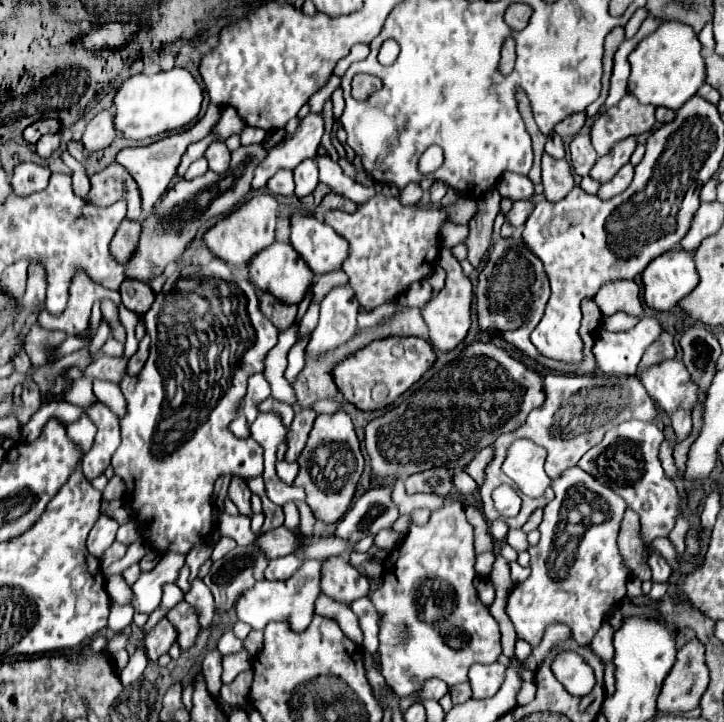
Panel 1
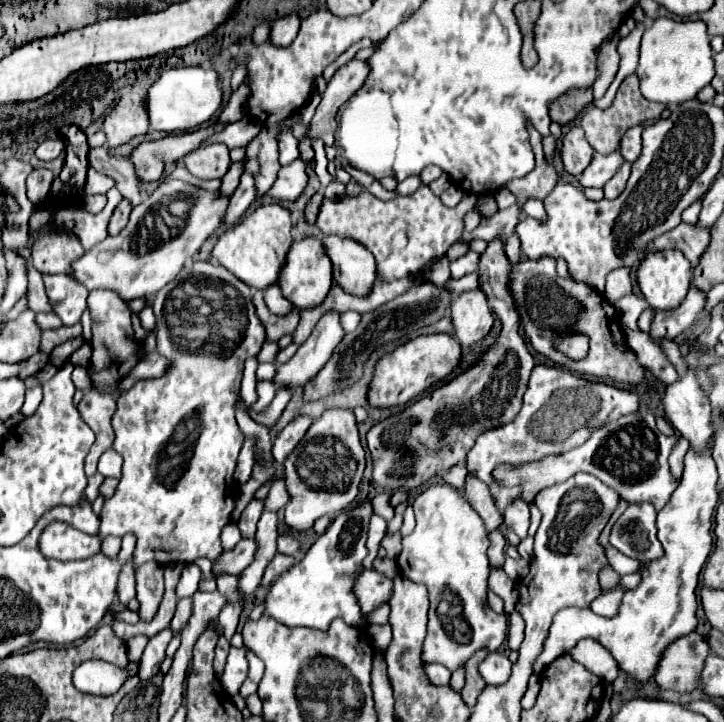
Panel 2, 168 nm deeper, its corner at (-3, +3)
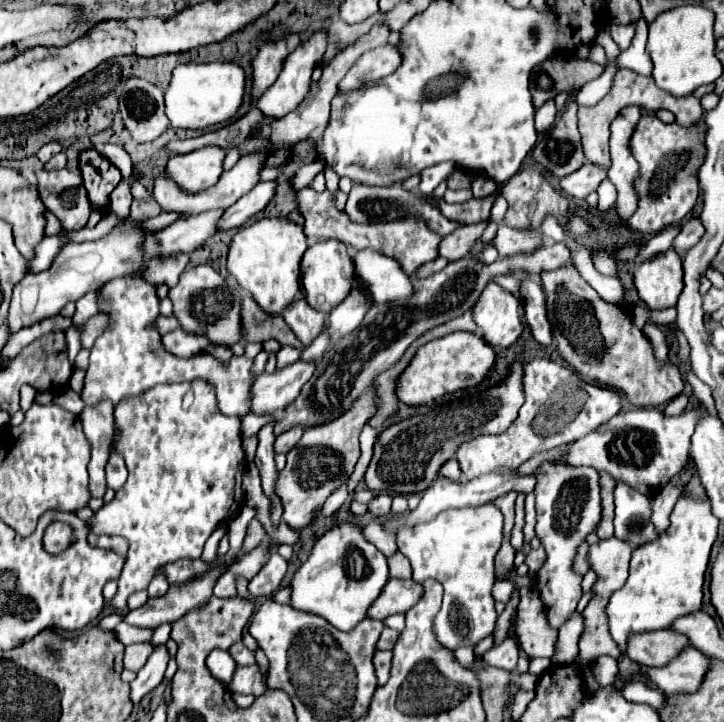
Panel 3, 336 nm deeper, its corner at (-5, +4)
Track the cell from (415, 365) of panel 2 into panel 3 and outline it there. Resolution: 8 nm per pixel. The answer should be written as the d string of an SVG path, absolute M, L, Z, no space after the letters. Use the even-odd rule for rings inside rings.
M450 333L442 339L434 339L418 349L408 367L396 381L396 397L406 405L428 405L434 399L478 385L494 365L494 351L476 333Z

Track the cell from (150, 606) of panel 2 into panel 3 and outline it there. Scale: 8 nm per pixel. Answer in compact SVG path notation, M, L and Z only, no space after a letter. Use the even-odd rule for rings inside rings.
M156 573L154 579L152 579L150 585L148 585L148 595L150 595L150 597L160 597L162 593L166 593L166 589L168 589L166 575L164 575L164 573Z

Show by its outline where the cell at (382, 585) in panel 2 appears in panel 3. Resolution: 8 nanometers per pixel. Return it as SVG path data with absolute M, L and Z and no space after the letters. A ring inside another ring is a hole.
M390 577L384 585L382 593L376 597L374 605L368 609L368 617L376 621L384 621L388 615L406 613L418 599L422 597L422 585L412 579L396 579Z

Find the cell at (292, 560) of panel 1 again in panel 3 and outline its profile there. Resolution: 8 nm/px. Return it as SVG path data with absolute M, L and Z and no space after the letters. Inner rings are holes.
M276 551L270 555L268 563L258 571L258 575L250 581L250 593L254 597L260 597L260 595L272 595L280 581L284 579L286 575L286 559L280 557Z

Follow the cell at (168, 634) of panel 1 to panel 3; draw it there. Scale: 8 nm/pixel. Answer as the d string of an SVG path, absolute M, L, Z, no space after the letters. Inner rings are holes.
M158 645L154 647L152 655L148 657L146 665L138 671L138 677L130 683L130 699L134 703L138 703L148 691L152 691L154 687L158 687L158 683L164 677L168 665L168 647L166 645Z

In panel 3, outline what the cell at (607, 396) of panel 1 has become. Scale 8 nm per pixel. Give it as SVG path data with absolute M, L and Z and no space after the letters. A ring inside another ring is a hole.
M534 359L526 363L524 371L526 403L520 407L514 423L500 435L480 435L460 445L456 457L466 479L474 479L498 467L520 467L542 451L550 451L592 433L622 409L620 395L616 391L584 383L572 369L550 359ZM556 385L558 389L554 389Z

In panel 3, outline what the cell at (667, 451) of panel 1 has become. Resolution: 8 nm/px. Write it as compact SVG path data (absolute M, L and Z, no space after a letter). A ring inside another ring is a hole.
M681 393L672 400L673 401L669 402L670 405L666 406L664 412L669 416L677 416L685 410L689 402L689 397Z

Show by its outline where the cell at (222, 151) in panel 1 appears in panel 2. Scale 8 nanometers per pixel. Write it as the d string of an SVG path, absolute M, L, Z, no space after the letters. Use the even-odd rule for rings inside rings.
M204 144L194 152L186 154L182 162L186 170L200 180L222 178L230 168L230 156L226 144Z

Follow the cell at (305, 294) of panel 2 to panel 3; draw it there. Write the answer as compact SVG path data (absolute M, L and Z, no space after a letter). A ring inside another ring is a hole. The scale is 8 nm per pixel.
M328 239L306 249L300 263L300 291L310 307L322 313L330 313L350 293L352 281L354 281L354 265L346 245Z

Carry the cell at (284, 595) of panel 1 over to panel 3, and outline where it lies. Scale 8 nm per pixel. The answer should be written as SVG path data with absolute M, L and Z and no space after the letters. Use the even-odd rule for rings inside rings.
M336 523L312 547L308 561L294 573L290 587L290 605L294 609L320 615L340 631L350 631L366 617L370 603L378 597L388 581L386 557L366 541L362 527L352 523Z

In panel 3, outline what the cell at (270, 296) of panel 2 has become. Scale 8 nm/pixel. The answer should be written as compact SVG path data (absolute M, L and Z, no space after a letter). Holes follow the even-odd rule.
M296 297L294 303L290 303L290 307L284 309L280 315L304 345L310 345L314 341L326 321L326 315L312 309L302 297Z

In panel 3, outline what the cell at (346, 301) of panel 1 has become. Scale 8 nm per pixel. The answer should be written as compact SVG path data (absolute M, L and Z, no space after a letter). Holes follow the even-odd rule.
M296 361L274 373L262 373L254 383L254 413L278 413L290 405L312 377L316 361Z

